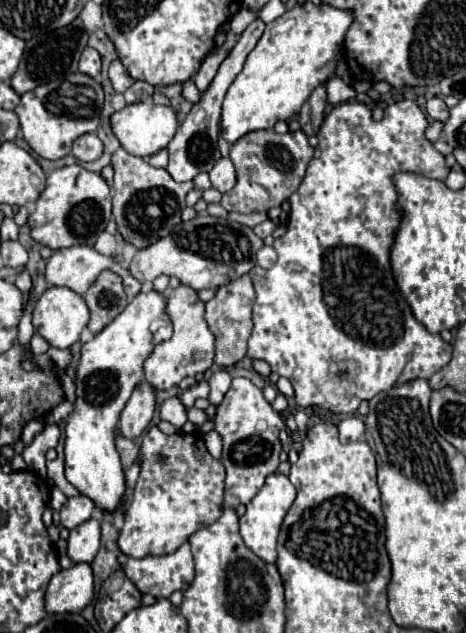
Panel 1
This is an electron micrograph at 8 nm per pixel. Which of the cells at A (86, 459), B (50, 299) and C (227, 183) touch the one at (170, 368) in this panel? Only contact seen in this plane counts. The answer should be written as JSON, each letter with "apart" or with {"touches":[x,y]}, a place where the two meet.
{"A":{"touches":[159,340]},"B":"apart","C":"apart"}

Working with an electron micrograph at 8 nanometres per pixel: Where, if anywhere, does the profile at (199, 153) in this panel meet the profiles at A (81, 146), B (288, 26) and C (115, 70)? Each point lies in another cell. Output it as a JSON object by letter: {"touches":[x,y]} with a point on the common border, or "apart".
{"A":"apart","B":{"touches":[239,73]},"C":"apart"}

